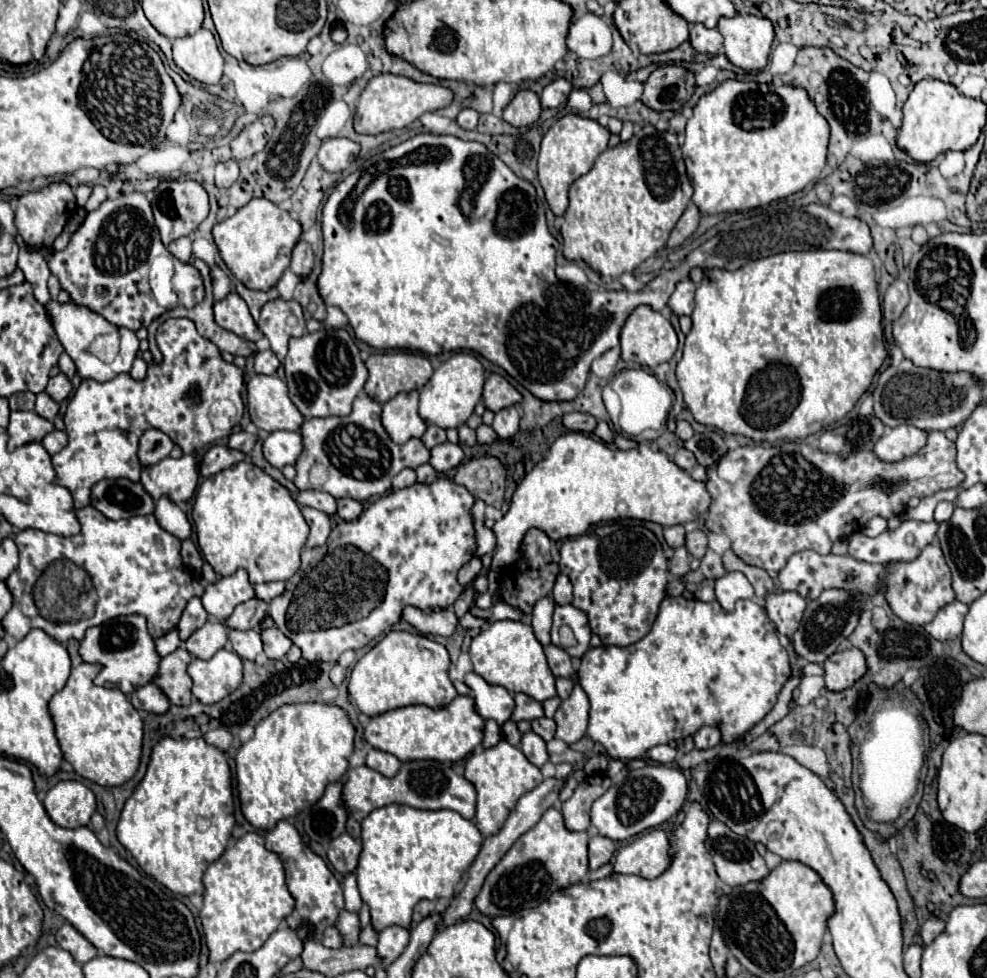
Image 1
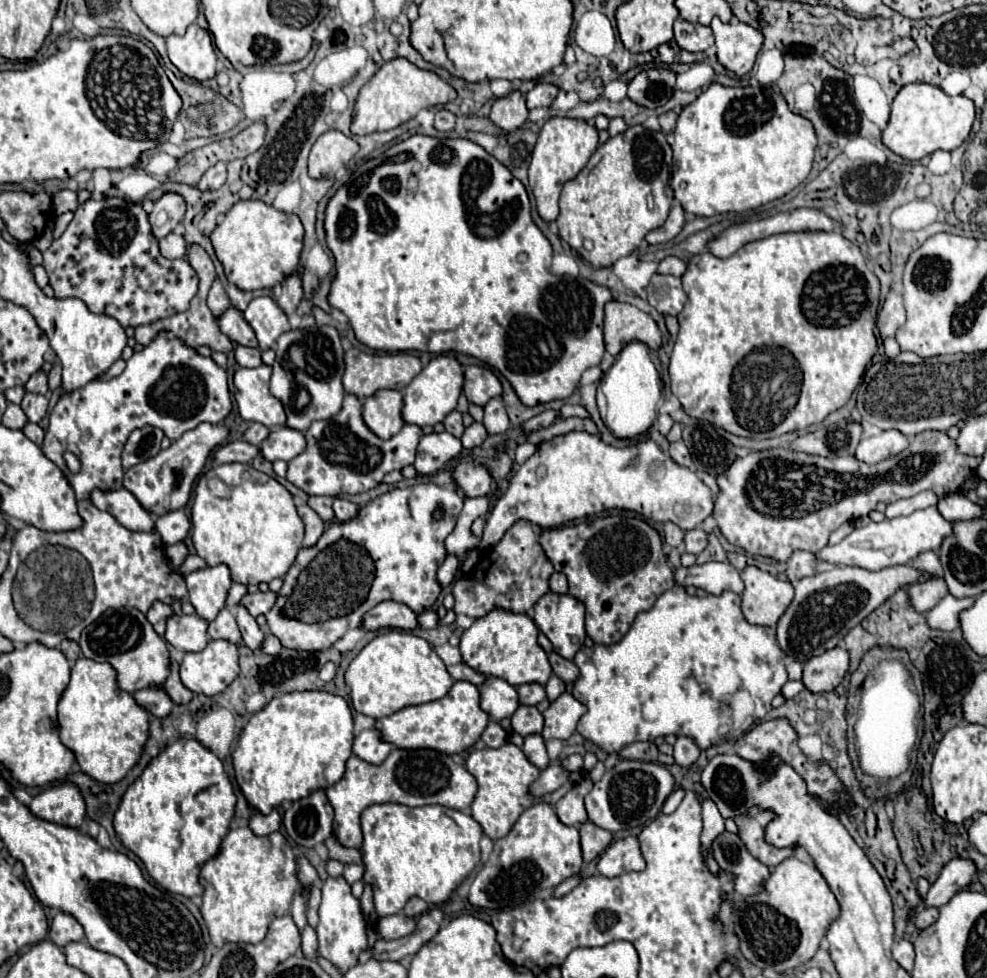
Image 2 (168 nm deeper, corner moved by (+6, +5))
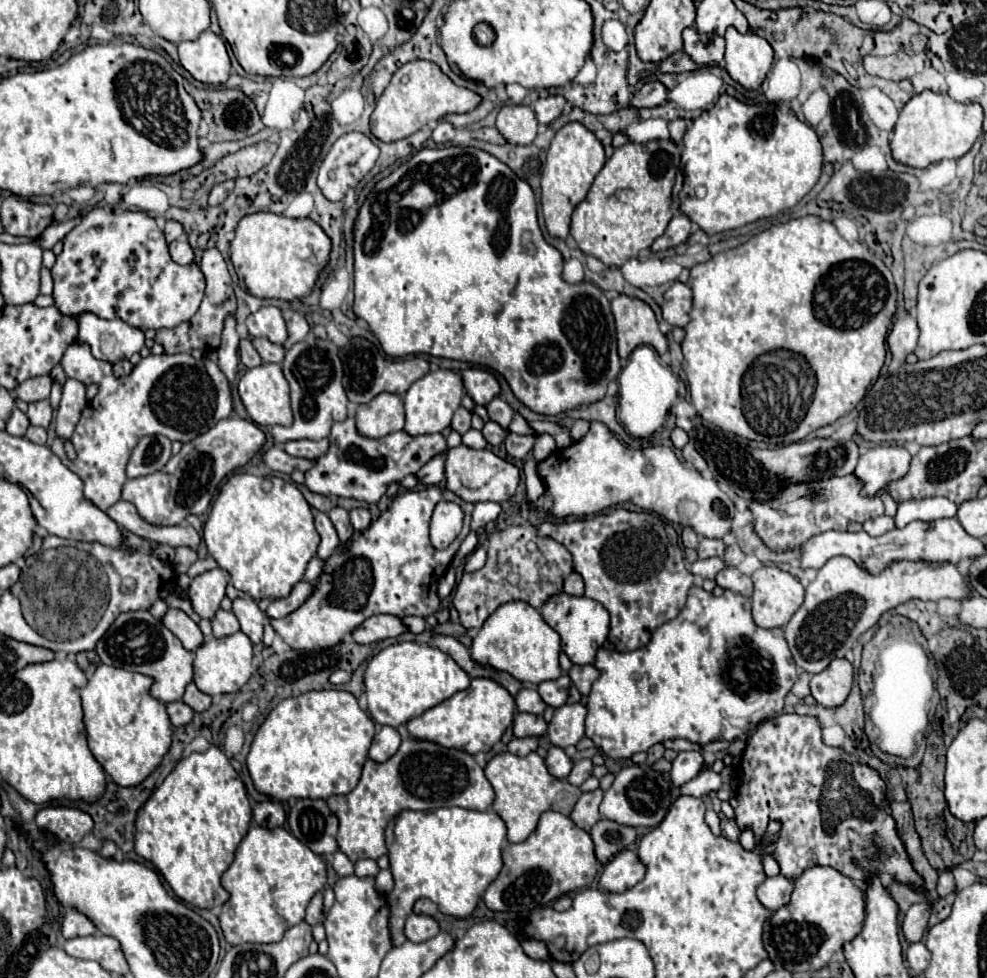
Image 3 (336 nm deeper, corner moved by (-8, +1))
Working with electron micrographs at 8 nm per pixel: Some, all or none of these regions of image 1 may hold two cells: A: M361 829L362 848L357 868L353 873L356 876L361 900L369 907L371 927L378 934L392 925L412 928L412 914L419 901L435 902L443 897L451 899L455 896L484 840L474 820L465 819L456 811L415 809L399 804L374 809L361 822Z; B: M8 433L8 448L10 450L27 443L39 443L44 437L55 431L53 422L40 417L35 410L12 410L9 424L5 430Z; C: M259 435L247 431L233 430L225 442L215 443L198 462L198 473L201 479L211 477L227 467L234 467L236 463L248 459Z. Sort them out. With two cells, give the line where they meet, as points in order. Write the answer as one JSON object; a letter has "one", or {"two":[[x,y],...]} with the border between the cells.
{"A":"one","B":"one","C":{"two":[[225,442],[227,446],[240,450],[247,456]]}}

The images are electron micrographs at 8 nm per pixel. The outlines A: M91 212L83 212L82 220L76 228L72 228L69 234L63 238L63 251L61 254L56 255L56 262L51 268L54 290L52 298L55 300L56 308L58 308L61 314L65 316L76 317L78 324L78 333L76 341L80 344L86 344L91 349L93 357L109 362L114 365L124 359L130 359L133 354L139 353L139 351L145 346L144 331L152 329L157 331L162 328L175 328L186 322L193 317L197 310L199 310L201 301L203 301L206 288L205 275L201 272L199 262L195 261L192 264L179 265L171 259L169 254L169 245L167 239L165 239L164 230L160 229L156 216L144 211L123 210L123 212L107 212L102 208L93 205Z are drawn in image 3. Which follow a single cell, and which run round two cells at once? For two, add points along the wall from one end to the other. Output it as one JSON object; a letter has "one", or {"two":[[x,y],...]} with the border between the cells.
{"A":{"two":[[76,317],[82,311],[92,311],[105,319],[120,318],[143,331]]}}

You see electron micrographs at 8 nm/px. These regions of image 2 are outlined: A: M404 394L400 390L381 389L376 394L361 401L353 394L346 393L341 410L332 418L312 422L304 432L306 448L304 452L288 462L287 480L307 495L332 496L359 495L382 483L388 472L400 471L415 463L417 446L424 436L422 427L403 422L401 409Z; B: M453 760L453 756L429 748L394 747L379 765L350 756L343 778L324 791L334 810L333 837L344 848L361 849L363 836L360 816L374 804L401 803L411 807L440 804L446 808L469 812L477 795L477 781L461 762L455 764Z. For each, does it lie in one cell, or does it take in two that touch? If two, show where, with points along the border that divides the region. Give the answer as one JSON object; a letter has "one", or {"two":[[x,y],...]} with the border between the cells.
{"A":{"two":[[362,401],[362,421],[380,437],[384,439],[391,437],[406,423]]},"B":"one"}

